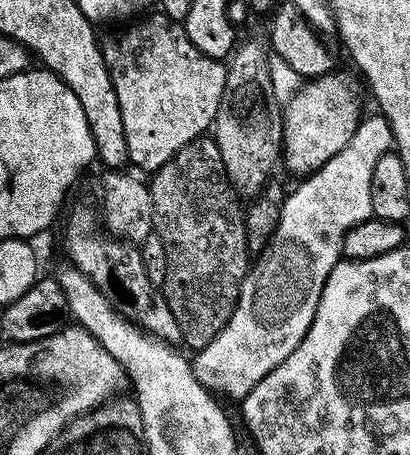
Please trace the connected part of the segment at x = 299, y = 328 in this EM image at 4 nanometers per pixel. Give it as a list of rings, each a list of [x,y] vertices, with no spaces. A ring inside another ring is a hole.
[[[380,112],[362,117],[358,122],[351,140],[347,140],[347,148],[321,169],[314,170],[298,184],[294,190],[290,189],[285,196],[285,203],[279,216],[279,224],[271,236],[268,244],[256,255],[255,261],[250,265],[247,276],[241,285],[239,300],[233,309],[233,315],[227,325],[203,349],[192,355],[193,375],[205,386],[206,390],[214,395],[226,394],[229,398],[243,400],[303,340],[303,336],[311,328],[313,317],[317,311],[319,300],[323,296],[323,288],[327,284],[327,276],[342,261],[343,236],[355,224],[373,217],[371,212],[371,172],[375,172],[375,160],[379,156],[390,153],[394,149],[391,124],[387,122]]]

